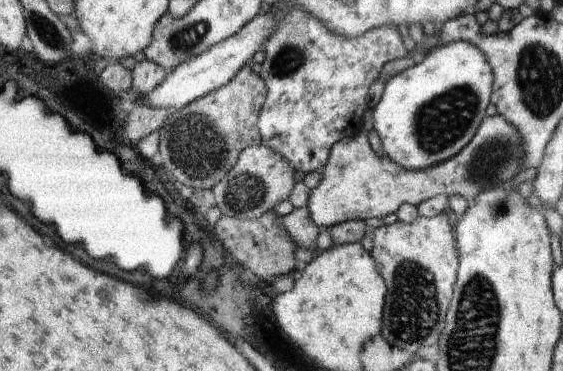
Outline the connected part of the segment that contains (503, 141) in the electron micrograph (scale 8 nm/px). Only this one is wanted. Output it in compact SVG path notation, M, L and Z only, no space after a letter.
M491 114L482 120L471 142L467 143L467 146L463 147L463 150L459 151L455 157L451 157L443 163L437 163L433 167L427 167L423 171L407 171L407 169L397 167L395 161L391 163L391 159L387 159L387 155L377 155L371 149L368 133L361 131L360 134L354 137L341 139L341 141L335 143L334 147L331 147L329 159L320 170L323 177L319 185L311 189L305 207L309 211L311 221L320 230L326 230L347 221L362 220L364 222L366 219L383 218L395 214L403 203L414 205L417 208L419 203L423 203L431 197L437 197L437 195L445 195L447 200L451 195L461 195L471 205L475 201L475 197L487 187L503 185L507 189L513 188L511 179L519 175L521 163L523 163L523 151L521 149L523 149L523 145L519 141L519 135L517 135L515 127L511 127L511 123L507 123L498 114Z

